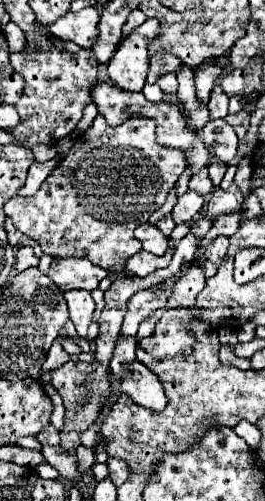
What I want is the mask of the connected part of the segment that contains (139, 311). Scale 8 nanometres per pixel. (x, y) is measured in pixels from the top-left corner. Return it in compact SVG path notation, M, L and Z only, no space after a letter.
M185 262L185 266L181 268L181 274L177 274L177 278L169 278L165 280L163 284L159 284L157 288L149 288L149 290L139 290L137 294L133 294L133 298L129 300L127 304L127 314L125 314L125 320L123 320L123 328L121 328L121 334L123 336L135 336L137 334L137 328L139 324L155 310L163 308L167 298L171 296L173 292L173 286L175 282L191 268L191 262Z

